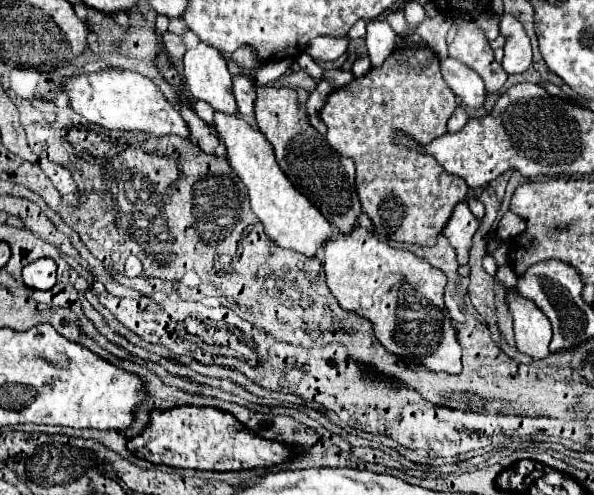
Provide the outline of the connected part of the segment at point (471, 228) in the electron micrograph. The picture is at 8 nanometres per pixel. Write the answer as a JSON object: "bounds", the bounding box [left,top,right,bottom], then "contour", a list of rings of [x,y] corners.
{"bounds":[443,203,479,266],"contour":[[[461,203],[455,207],[453,217],[449,219],[447,227],[443,229],[443,235],[451,241],[451,245],[457,249],[457,261],[460,266],[469,262],[469,247],[471,237],[479,227],[479,219],[469,211],[467,203]]]}

